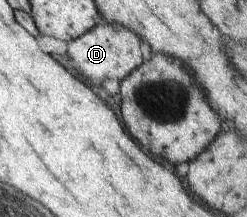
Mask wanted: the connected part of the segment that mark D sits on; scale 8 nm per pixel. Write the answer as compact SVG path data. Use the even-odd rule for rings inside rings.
M106 22L91 28L84 36L67 42L67 54L76 65L76 70L94 86L102 84L107 78L120 82L142 64L140 40L126 27Z

